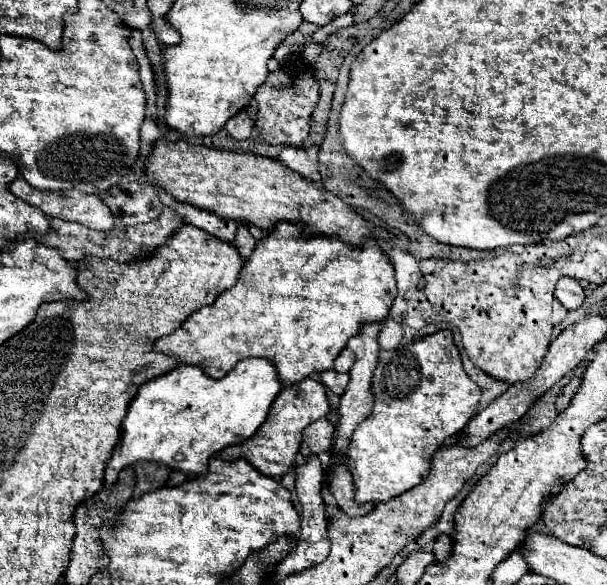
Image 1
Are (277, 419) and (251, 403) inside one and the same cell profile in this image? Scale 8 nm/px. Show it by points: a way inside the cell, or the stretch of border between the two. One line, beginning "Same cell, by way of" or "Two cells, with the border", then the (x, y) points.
Two cells, with the border (217, 455), (225, 447), (243, 443), (243, 441), (250, 439), (257, 432), (257, 429), (267, 419), (269, 409), (277, 395), (282, 391), (282, 388)

